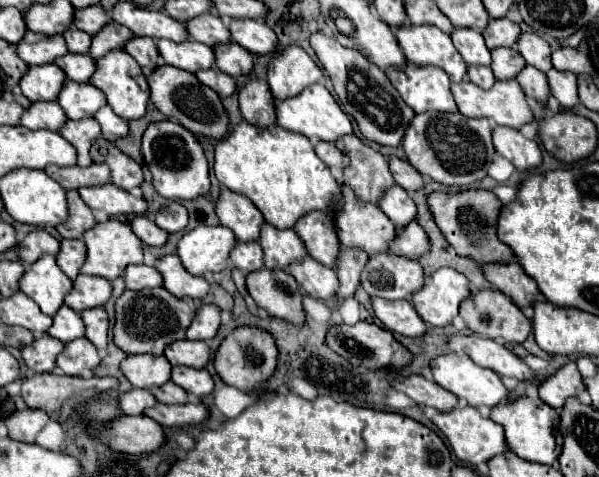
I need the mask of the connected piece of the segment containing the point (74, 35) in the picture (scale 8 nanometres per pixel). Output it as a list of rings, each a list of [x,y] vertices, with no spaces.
[[[69,28],[65,34],[63,34],[65,42],[67,42],[67,48],[69,52],[77,52],[77,54],[85,54],[91,46],[91,36],[77,30],[77,28]]]

